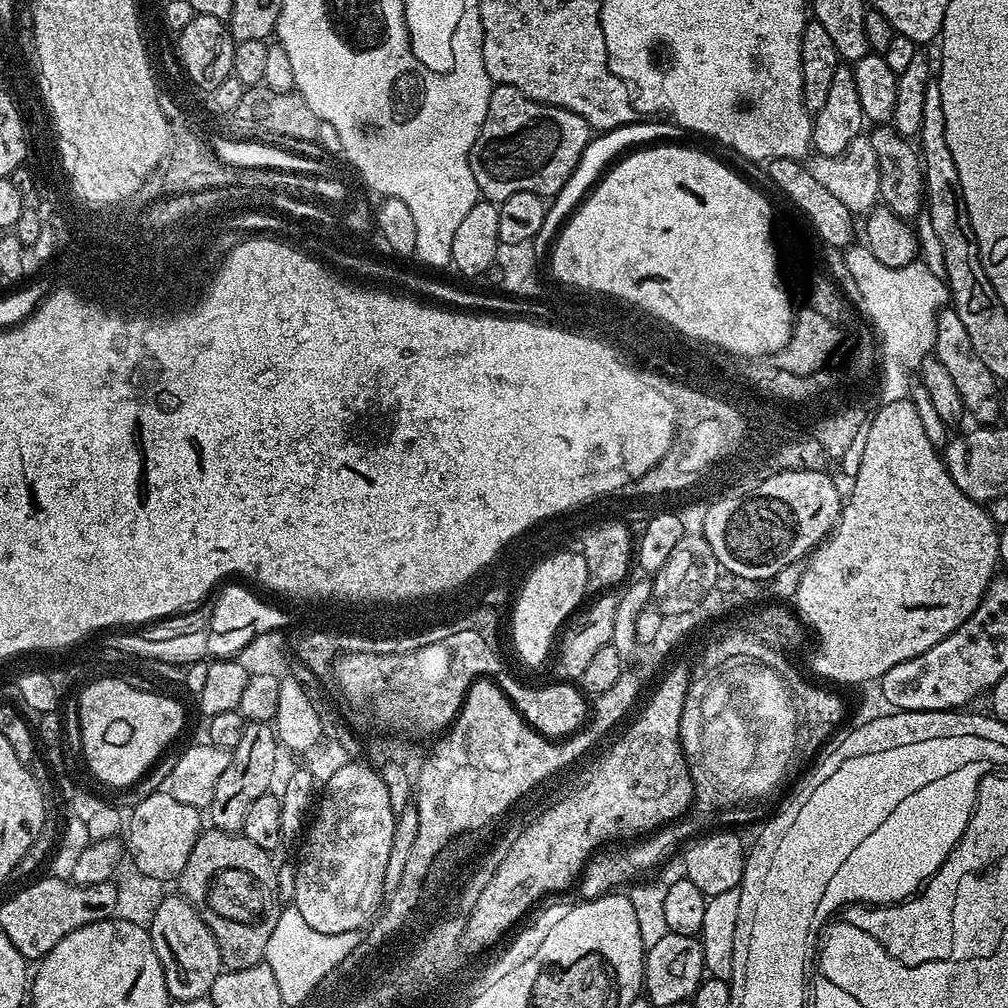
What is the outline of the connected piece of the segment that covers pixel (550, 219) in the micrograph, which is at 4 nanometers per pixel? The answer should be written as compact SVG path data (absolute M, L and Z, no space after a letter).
M637 122L627 124L621 128L611 128L609 132L601 132L595 138L589 139L586 150L582 154L574 174L570 174L566 186L562 186L560 193L551 197L548 204L548 213L542 222L542 230L538 230L538 234L531 240L531 243L534 246L538 246L540 250L547 252L553 246L553 240L561 232L565 221L575 213L577 208L583 205L586 197L596 187L598 181L617 158L623 157L629 150L636 150L641 146L655 146L665 142L679 141L681 139L679 136L682 135L680 125L675 122L667 123L643 124L643 122Z

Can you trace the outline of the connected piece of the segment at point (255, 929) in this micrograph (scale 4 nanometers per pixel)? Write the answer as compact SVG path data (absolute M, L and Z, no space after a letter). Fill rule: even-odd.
M214 827L201 831L194 842L194 850L190 850L186 870L182 870L178 881L178 892L194 906L202 922L210 926L218 942L220 963L227 970L246 970L261 963L266 954L266 942L270 942L270 934L274 931L282 907L280 880L276 877L272 859L269 852L262 850L262 846L254 846L254 842L243 834L223 832Z

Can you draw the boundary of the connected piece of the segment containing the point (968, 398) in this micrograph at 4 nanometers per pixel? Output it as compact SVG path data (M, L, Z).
M951 306L942 307L936 314L934 358L942 362L942 366L946 366L954 386L958 386L958 394L962 394L965 413L969 417L972 415L981 425L995 425L1000 420L1001 385L986 366L986 362L982 362L982 358L974 354L974 346L970 346L970 334L966 334L966 325Z

